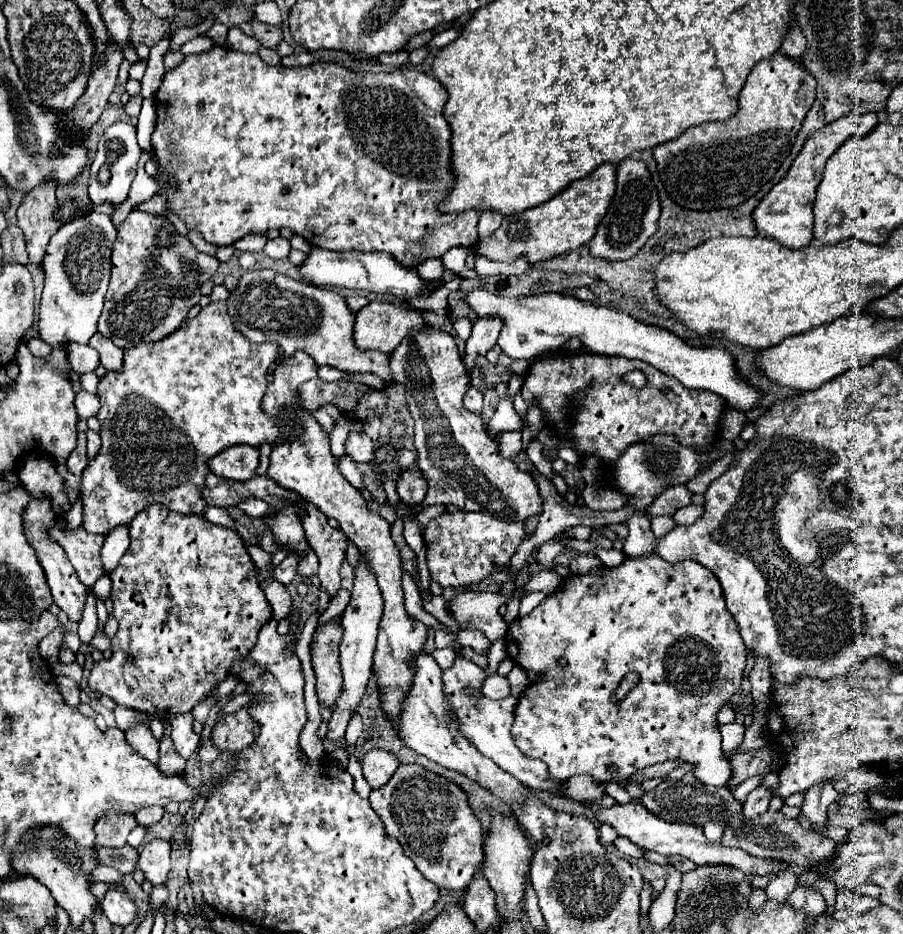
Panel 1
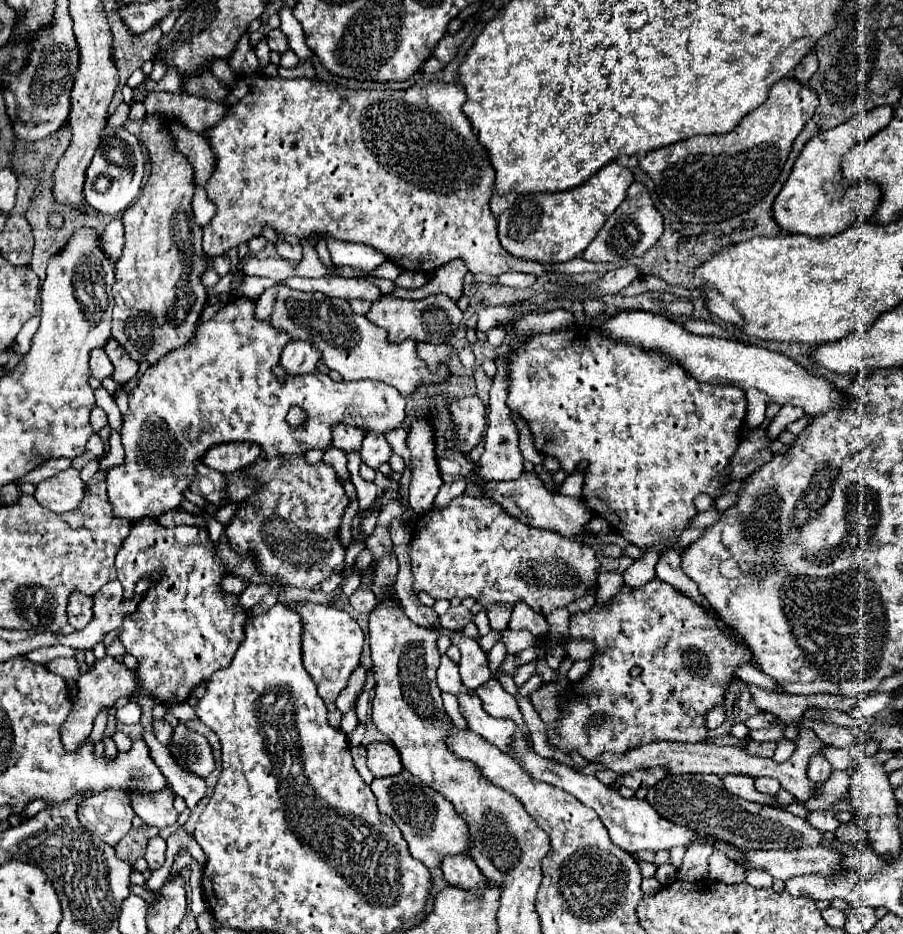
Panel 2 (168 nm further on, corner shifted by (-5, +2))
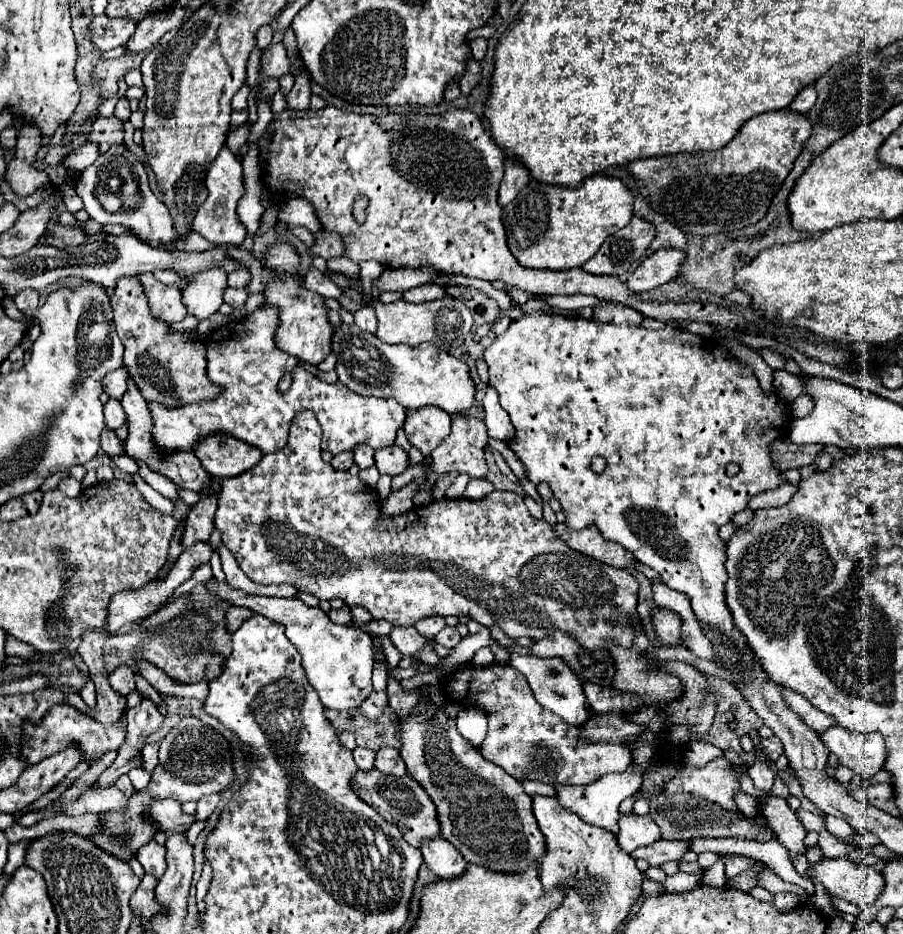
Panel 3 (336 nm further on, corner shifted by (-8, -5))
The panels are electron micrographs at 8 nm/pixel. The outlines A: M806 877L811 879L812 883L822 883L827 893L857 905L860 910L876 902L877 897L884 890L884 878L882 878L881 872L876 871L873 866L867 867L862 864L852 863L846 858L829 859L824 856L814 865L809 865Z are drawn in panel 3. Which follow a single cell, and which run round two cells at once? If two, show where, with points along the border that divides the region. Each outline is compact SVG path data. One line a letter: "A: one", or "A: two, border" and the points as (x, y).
A: one

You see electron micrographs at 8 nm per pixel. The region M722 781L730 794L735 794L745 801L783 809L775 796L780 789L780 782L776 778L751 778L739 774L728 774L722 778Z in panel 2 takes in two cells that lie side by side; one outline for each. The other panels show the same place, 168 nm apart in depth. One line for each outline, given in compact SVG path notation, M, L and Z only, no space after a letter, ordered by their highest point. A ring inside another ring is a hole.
M728 774L722 778L722 781L730 794L735 794L735 796L743 798L745 801L783 809L783 806L777 801L777 796L756 790L756 787L754 786L754 778L739 774Z
M757 777L754 778L754 786L756 790L766 794L776 795L780 789L780 782L776 778Z

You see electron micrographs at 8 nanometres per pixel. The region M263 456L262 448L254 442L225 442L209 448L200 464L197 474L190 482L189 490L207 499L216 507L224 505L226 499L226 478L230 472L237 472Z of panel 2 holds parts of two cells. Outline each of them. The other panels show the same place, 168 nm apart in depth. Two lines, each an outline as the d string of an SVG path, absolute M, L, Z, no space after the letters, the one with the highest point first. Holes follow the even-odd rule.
M225 442L209 448L200 463L226 475L243 471L260 456L263 456L262 448L254 442Z
M200 463L196 465L197 474L190 482L189 490L207 499L207 503L216 507L224 505L226 499L226 478L222 472L217 472Z

